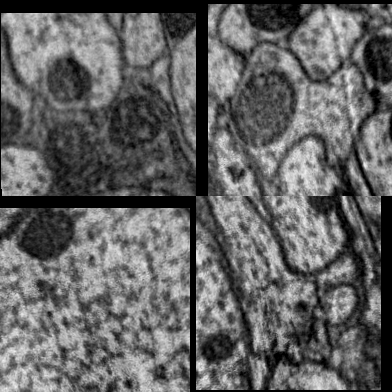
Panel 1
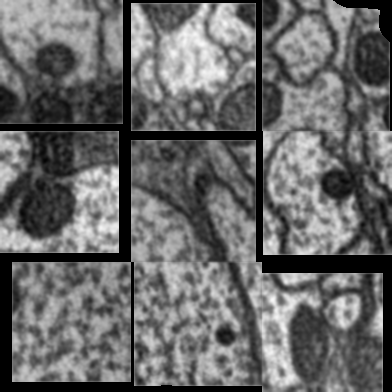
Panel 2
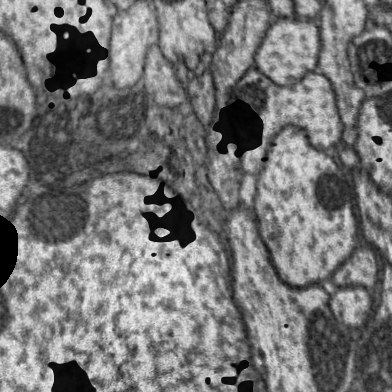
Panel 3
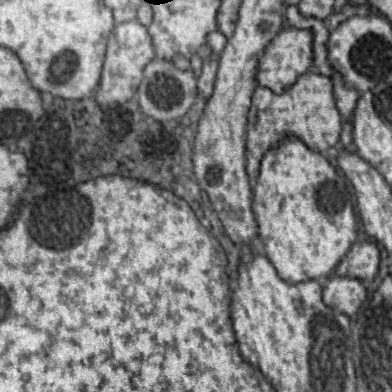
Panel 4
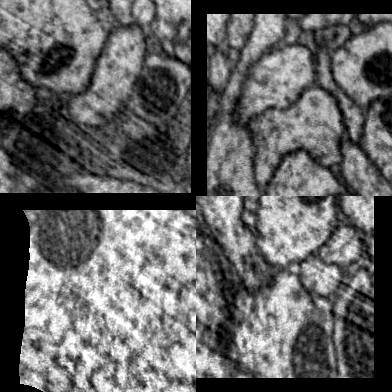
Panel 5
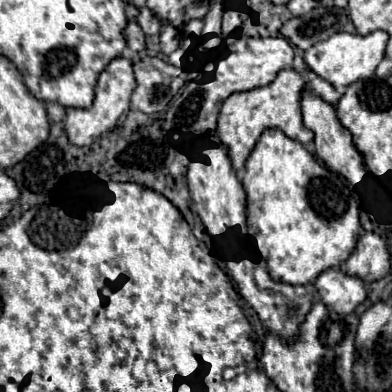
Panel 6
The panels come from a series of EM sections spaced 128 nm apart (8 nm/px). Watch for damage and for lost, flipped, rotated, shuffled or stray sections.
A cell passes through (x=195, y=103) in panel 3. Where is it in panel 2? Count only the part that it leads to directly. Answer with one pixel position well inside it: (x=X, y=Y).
(x=224, y=165)

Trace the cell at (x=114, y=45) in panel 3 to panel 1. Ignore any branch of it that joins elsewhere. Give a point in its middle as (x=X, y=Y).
(x=144, y=37)

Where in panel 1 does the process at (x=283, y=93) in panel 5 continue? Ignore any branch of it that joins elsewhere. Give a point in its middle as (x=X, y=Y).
(x=325, y=42)

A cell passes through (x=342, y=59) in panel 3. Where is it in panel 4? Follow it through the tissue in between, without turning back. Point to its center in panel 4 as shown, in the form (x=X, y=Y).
(x=346, y=100)

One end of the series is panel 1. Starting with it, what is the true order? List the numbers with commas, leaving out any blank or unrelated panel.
1, 2, 3, 4, 5, 6

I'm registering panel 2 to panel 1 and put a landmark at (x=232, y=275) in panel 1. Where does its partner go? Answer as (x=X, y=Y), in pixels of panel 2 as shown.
(x=242, y=271)

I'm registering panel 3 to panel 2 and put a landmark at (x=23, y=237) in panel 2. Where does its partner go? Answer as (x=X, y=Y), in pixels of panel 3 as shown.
(x=33, y=243)

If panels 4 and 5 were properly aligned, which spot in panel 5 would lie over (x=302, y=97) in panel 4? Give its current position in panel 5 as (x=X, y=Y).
(x=316, y=112)

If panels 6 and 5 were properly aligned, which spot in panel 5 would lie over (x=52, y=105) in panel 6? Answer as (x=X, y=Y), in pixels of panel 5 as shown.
(x=44, y=91)

